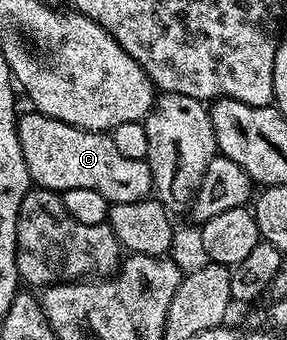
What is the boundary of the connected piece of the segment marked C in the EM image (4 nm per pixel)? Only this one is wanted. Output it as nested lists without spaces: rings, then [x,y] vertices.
[[[28,109],[25,115],[23,112],[19,116],[16,132],[29,180],[37,187],[53,193],[94,189],[94,193],[102,193],[109,204],[138,201],[153,194],[152,167],[143,159],[122,157],[111,134],[75,127],[35,109]]]

